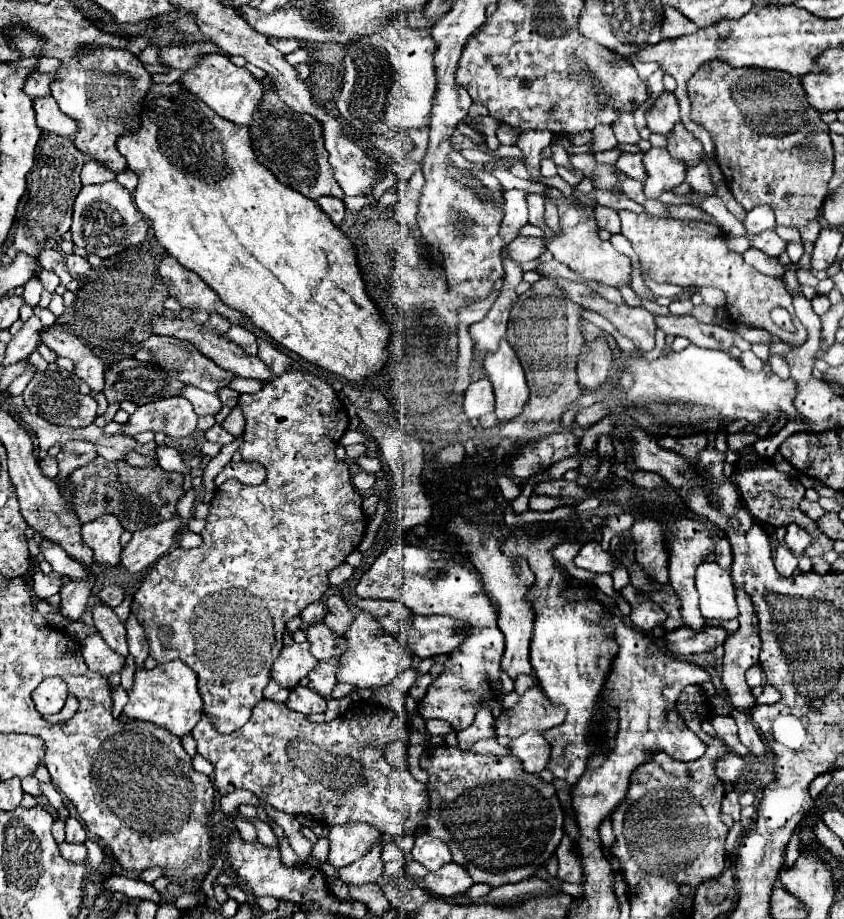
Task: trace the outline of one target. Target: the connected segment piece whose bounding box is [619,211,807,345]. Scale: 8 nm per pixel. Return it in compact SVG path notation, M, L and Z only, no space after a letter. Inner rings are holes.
M619 211L619 217L621 217L621 233L631 241L639 261L641 261L641 267L643 269L649 269L649 279L657 281L657 283L673 283L673 285L681 285L685 287L685 277L707 277L711 279L711 287L719 287L727 293L727 311L731 315L731 319L735 323L749 323L753 327L759 327L759 329L765 329L769 331L771 335L779 337L781 341L785 343L795 343L795 345L801 345L805 339L807 339L807 331L803 329L803 325L799 323L799 320L795 316L793 307L793 299L791 295L787 293L783 281L779 277L769 277L769 275L763 275L761 271L757 271L755 267L747 265L743 261L743 257L739 253L731 253L727 249L727 243L725 243L725 235L719 227L713 227L709 223L701 223L701 221L677 221L677 219L657 219L657 217L651 217L647 213L631 213L631 211ZM775 307L788 307L787 313L791 315L791 321L793 321L793 327L797 327L795 333L787 333L783 331L781 327L777 327L773 321L771 321L771 311Z

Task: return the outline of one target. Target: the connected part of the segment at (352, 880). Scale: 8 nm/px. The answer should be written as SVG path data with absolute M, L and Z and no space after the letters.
M377 843L365 857L355 861L349 867L343 869L333 869L329 863L321 865L321 873L329 879L339 879L347 885L367 885L367 883L377 883L383 875L383 863L381 863L381 843Z

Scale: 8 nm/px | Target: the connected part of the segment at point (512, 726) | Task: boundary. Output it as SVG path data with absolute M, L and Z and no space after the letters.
M535 685L529 687L513 707L505 709L497 717L495 733L505 737L519 737L529 729L543 733L551 727L561 725L565 713L567 711L563 707L553 707L543 691Z

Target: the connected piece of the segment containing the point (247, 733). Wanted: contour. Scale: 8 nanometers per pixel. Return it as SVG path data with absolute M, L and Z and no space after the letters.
M263 699L253 709L251 719L235 733L219 733L215 729L213 717L207 715L201 717L191 733L197 741L197 753L215 765L213 781L217 783L217 791L221 795L229 795L235 789L247 789L257 795L261 805L271 805L277 811L285 811L291 815L309 815L329 827L347 823L369 823L391 837L411 835L427 817L427 787L415 781L409 769L397 769L385 761L383 747L395 739L407 741L407 729L393 709L387 711L379 703L367 701L363 703L363 707L355 705L349 709L349 713L339 715L333 721L311 723L307 715L287 709L285 703Z

